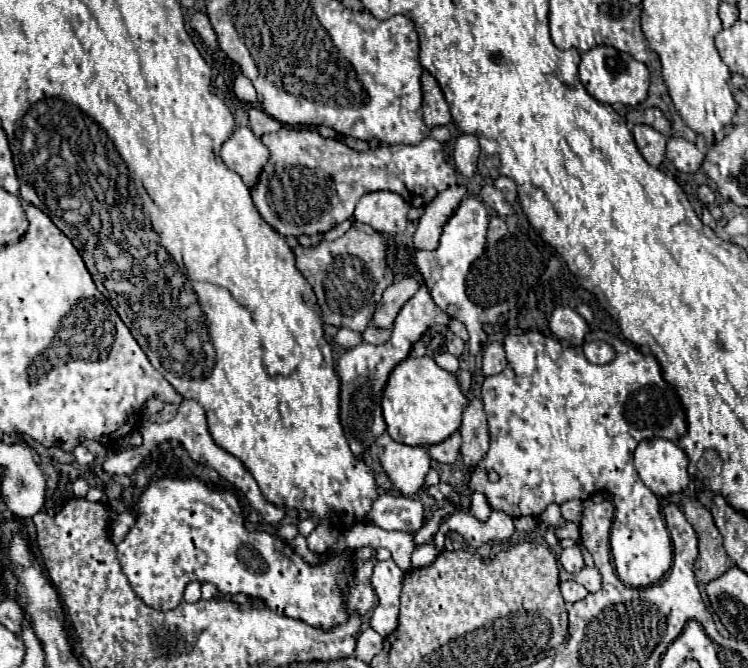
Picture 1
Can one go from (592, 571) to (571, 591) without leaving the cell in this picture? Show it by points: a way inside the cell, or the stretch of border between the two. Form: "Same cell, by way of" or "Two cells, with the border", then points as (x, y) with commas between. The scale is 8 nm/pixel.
Two cells, with the border (573, 579), (578, 584), (584, 586), (584, 588), (586, 588), (586, 590), (589, 593)

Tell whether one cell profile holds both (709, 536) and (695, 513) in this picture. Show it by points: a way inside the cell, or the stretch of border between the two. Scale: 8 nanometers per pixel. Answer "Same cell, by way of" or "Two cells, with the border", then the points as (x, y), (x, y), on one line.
Same cell, by way of (701, 525)

